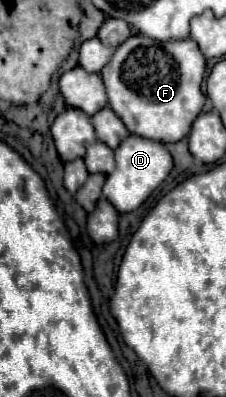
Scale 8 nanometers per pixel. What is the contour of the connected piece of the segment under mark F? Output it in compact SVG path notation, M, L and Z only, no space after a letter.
M143 34L127 38L101 70L113 112L131 134L157 142L179 142L189 134L193 118L197 118L205 104L201 92L203 74L205 58L197 42L191 38L157 42Z

